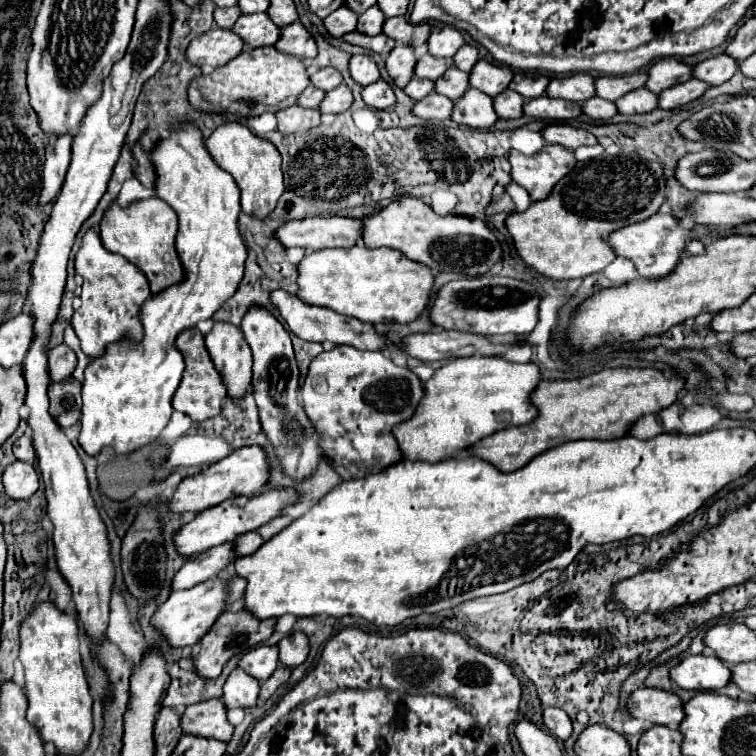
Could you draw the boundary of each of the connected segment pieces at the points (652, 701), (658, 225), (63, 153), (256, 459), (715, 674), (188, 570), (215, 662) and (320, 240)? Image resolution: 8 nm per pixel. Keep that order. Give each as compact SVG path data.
M636 689L628 699L628 711L636 719L672 729L678 729L684 721L684 701L676 693L664 689Z
M656 213L640 223L632 223L632 225L626 225L618 231L614 231L610 237L608 237L608 245L612 247L612 251L618 255L618 257L624 257L624 259L630 259L634 265L636 265L636 271L640 277L644 279L658 279L658 277L664 277L668 275L678 259L680 259L680 253L684 249L684 243L692 237L690 231L684 231L676 219L672 219L670 215L662 215L662 213Z
M62 135L60 139L54 139L48 145L44 163L44 187L38 197L38 205L42 207L52 203L64 185L64 177L70 165L70 145L72 145L72 135Z
M242 447L232 451L228 457L220 459L218 463L212 463L212 467L194 473L190 477L184 477L172 499L166 503L166 507L172 513L200 513L208 507L214 507L226 499L240 497L240 495L256 495L262 485L268 481L268 465L266 465L266 455L260 447Z
M688 655L680 665L672 667L670 677L682 689L712 691L728 685L732 681L732 671L716 657Z
M224 543L224 545L212 547L210 551L196 555L194 559L188 559L180 567L180 571L174 575L172 591L192 589L194 585L216 577L216 573L220 569L224 569L232 561L232 557L234 557L232 555L232 543Z
M238 611L238 613L224 613L216 619L216 623L210 627L210 631L200 639L198 643L198 653L192 657L194 661L194 671L196 675L200 675L202 679L216 679L224 665L238 653L248 653L252 647L264 643L274 631L274 619L268 621L260 621L260 619L252 619L252 615L248 615L248 611Z
M306 217L306 219L292 219L274 231L276 239L288 247L302 247L308 251L328 249L328 247L352 247L360 241L360 221L348 217Z

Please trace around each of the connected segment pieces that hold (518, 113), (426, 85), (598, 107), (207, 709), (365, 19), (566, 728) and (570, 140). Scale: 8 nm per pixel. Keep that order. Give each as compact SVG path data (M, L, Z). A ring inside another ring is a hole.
M512 89L502 91L500 95L494 97L496 113L498 113L498 117L502 117L502 119L522 117L522 115L524 115L524 103L526 103L526 99L524 99L520 93L512 91Z
M414 77L406 87L404 87L404 91L406 91L406 95L410 95L414 101L420 101L420 99L424 99L426 95L430 95L432 91L434 91L434 81L430 81L430 79L418 79L418 77Z
M592 97L592 99L584 101L584 105L582 105L582 113L588 115L590 119L598 121L598 119L610 119L610 117L618 115L618 109L616 109L616 103L608 101L608 99ZM590 113L592 113L592 115L590 115Z
M208 699L194 703L182 715L184 733L198 737L214 737L220 741L230 741L234 725L226 717L226 705L222 699Z
M378 5L370 7L368 11L364 11L360 17L358 17L358 27L362 33L366 35L376 35L376 33L382 33L382 25L384 25L384 13L380 11Z
M558 707L544 709L544 725L562 741L566 741L572 735L572 719L568 717L566 711Z
M550 123L540 133L546 143L558 143L570 151L580 145L596 145L596 137L590 131L576 129L568 123Z

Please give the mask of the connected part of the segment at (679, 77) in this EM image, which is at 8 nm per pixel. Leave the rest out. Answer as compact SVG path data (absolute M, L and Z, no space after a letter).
M674 57L672 59L660 59L650 67L650 71L648 71L650 79L648 79L646 87L650 91L662 93L668 87L674 87L678 83L692 79L692 73L694 73L692 65L686 65Z

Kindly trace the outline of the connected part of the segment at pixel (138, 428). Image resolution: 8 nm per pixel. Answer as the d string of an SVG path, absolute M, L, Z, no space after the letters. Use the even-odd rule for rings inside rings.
M192 121L174 123L170 135L152 149L156 171L156 195L178 215L176 251L186 279L152 295L142 307L142 343L116 343L106 355L92 361L84 371L80 447L96 457L106 447L116 455L128 455L150 445L164 431L172 415L172 395L184 373L184 359L174 347L180 331L210 319L214 311L234 295L246 261L246 247L238 233L240 189L230 173L220 169L204 147L204 135Z

